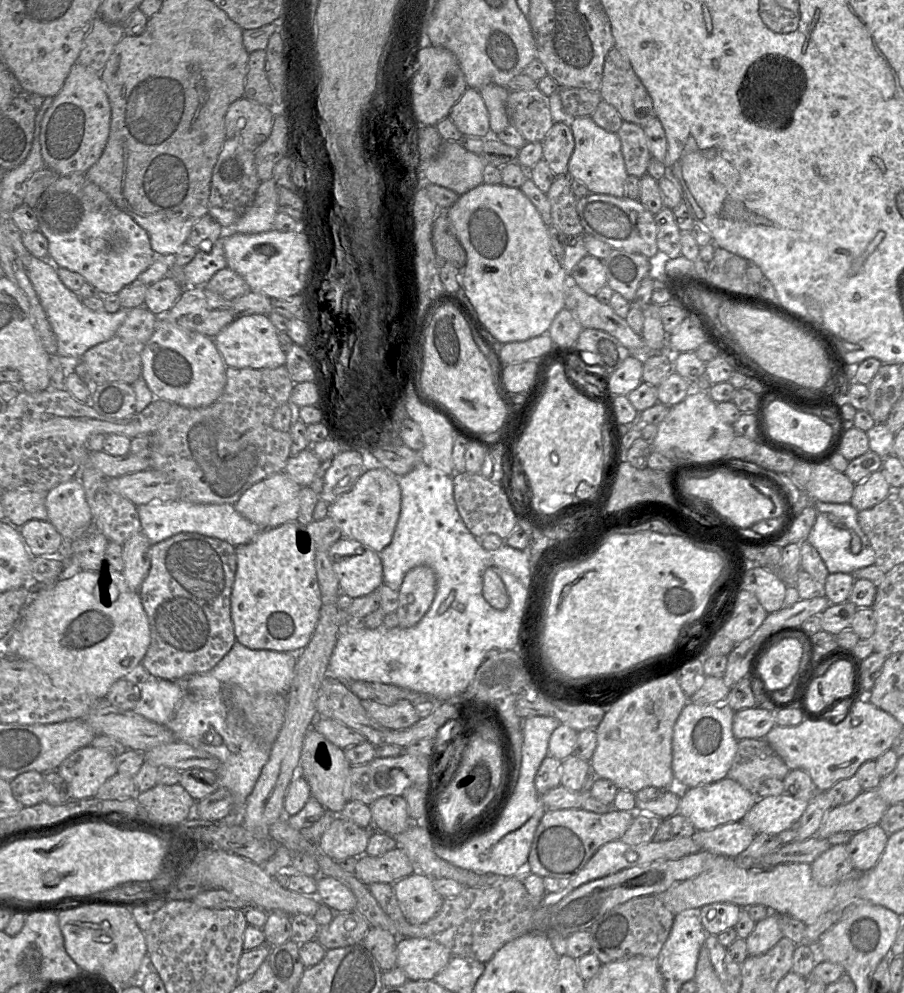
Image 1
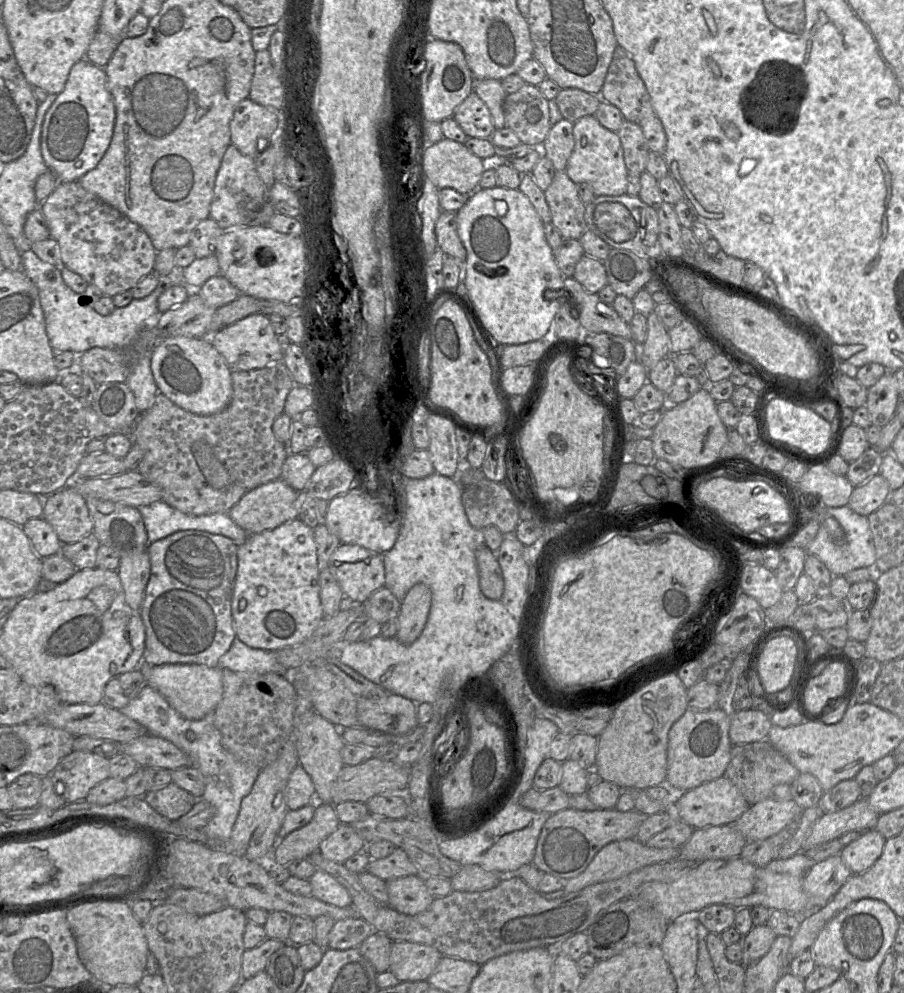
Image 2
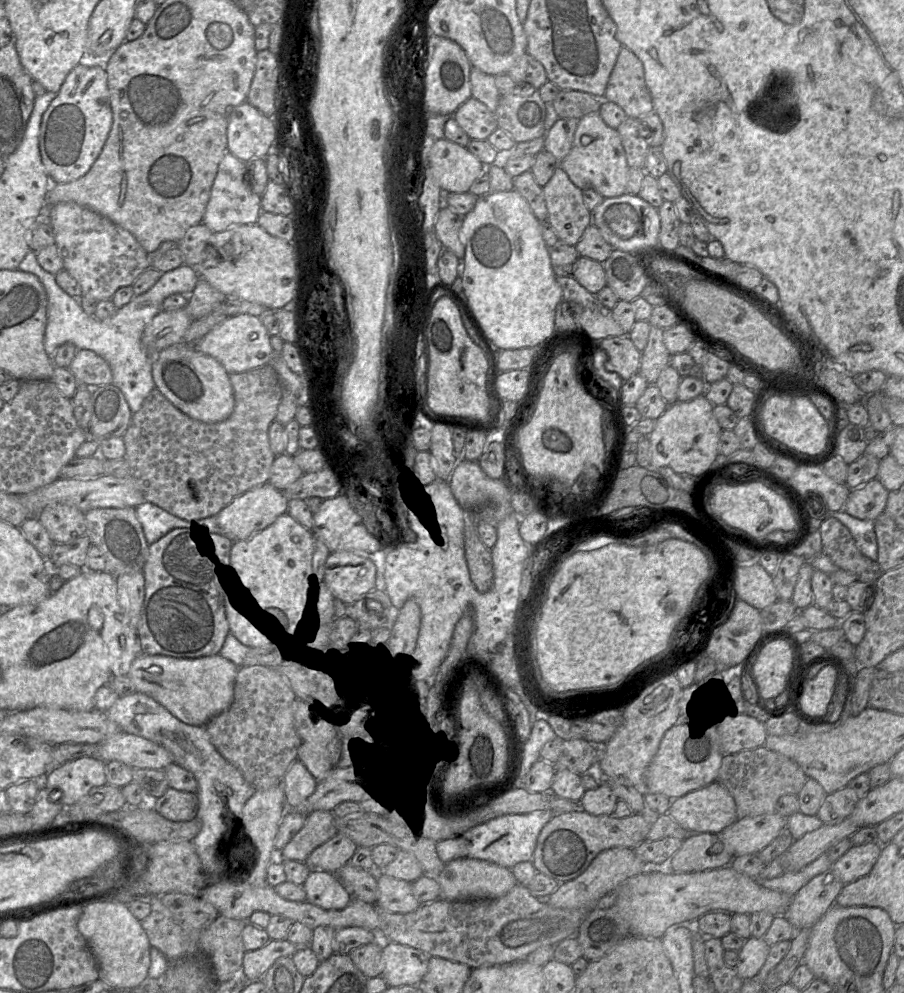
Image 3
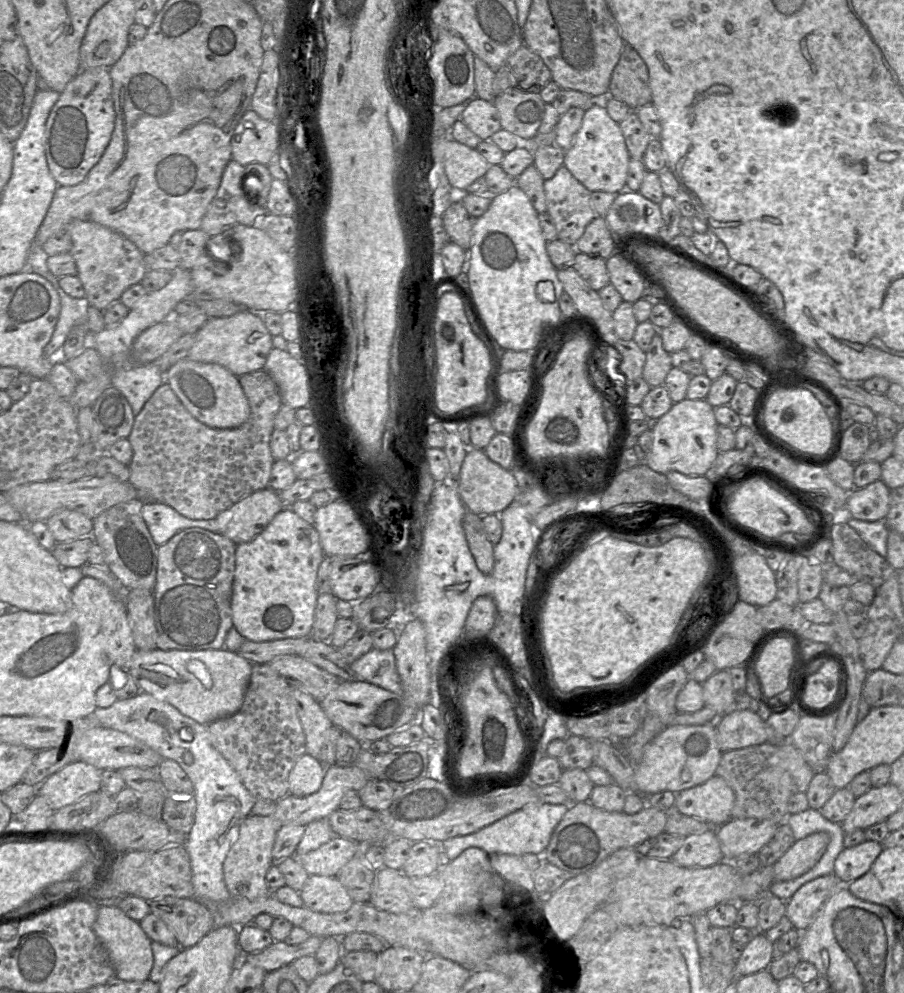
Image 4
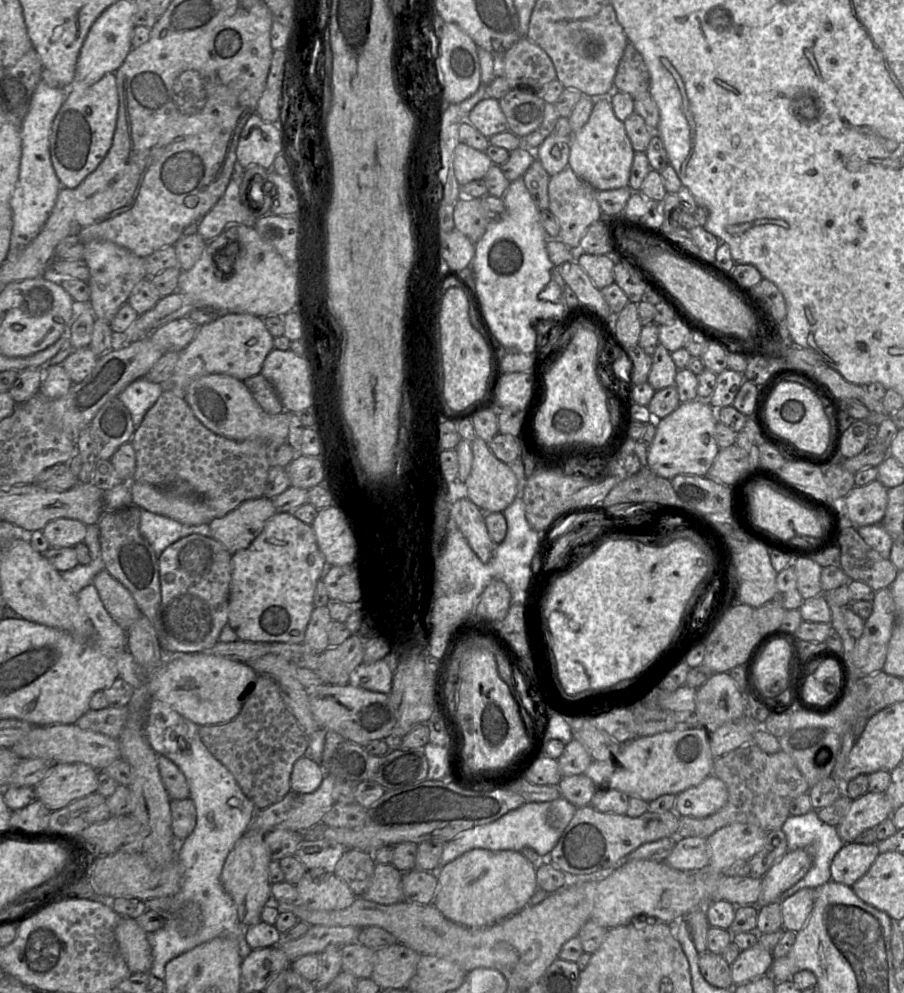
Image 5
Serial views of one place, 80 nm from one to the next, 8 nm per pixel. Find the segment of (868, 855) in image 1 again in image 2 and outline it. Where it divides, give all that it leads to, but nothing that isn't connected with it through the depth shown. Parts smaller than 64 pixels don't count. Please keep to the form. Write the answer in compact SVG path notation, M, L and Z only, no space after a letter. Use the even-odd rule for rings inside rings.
M876 829L867 830L858 839L844 846L840 856L852 874L863 873L881 856L886 840Z

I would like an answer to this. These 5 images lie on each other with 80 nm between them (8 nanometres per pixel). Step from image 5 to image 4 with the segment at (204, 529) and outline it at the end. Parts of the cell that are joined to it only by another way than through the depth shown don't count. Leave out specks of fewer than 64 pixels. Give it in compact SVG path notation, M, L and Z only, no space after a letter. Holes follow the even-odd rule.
M143 501L141 515L157 547L167 542L177 532L187 528L197 527L219 533L216 519L189 519L159 502Z

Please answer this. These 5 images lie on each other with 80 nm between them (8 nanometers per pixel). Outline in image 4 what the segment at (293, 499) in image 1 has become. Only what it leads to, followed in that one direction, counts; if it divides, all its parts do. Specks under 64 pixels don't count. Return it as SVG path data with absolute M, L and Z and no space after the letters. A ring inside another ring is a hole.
M266 487L242 498L215 519L219 533L240 544L261 533L283 509L279 492Z

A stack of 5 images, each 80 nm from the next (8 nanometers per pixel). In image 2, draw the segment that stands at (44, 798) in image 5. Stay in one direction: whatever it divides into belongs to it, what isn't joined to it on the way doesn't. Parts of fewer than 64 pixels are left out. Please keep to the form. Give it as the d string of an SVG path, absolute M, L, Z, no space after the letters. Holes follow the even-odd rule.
M73 751L60 761L50 774L55 781L62 783L64 790L56 788L56 793L63 792L66 803L85 800L92 788L111 778L110 761L98 754L85 751Z

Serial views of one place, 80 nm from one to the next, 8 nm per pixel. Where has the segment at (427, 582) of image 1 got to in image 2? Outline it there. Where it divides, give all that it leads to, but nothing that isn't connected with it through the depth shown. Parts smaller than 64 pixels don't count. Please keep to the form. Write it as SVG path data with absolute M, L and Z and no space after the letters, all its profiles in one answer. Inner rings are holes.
M417 583L401 601L397 616L396 639L402 644L413 643L422 633L427 622L432 593L424 583Z

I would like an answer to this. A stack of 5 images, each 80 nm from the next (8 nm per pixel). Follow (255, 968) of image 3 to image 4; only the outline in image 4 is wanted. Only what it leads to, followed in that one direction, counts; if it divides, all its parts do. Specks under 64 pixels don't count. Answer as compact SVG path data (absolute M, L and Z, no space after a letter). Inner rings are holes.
M310 935L304 942L290 944L286 940L274 940L274 942L260 952L247 955L247 962L264 969L267 973L284 965L292 964L297 958L316 954L323 937Z

